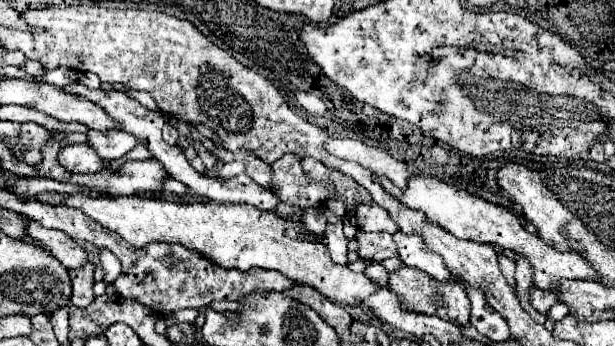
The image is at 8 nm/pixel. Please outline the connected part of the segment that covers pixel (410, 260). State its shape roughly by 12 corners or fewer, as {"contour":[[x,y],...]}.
{"contour":[[393,234],[399,258],[431,278],[460,282],[421,236]]}

